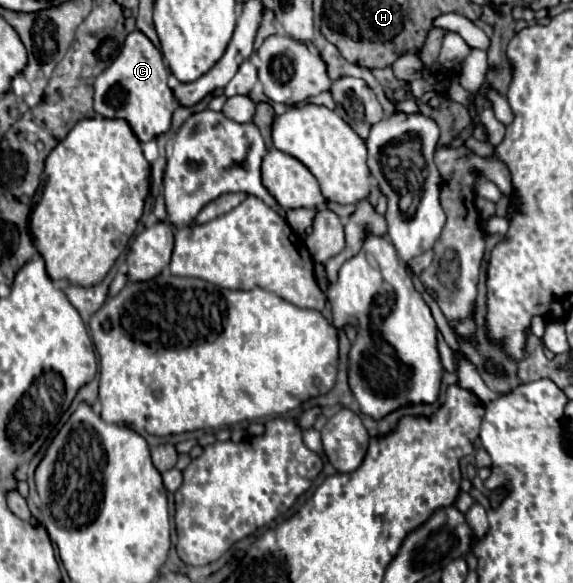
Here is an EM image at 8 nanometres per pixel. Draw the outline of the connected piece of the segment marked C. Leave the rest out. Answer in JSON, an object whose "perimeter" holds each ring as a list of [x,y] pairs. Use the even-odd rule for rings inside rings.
{"perimeter":[[[136,29],[126,37],[120,55],[94,81],[94,111],[102,117],[126,119],[142,143],[170,129],[174,93],[168,87],[168,69],[160,49],[142,31]]]}

